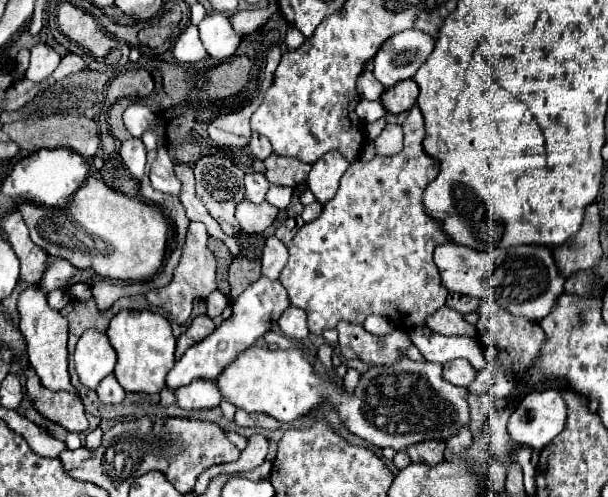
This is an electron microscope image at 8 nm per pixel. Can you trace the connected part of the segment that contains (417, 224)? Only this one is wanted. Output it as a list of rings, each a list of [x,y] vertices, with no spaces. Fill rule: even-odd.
[[[413,107],[403,123],[403,151],[391,157],[375,155],[371,161],[357,161],[351,165],[341,179],[337,195],[323,205],[319,219],[305,223],[287,245],[289,261],[279,281],[291,297],[291,305],[307,311],[311,333],[321,335],[321,331],[335,329],[341,321],[361,325],[367,313],[389,317],[397,329],[409,331],[413,327],[423,327],[431,313],[445,307],[449,291],[441,285],[441,277],[433,263],[433,251],[437,245],[451,243],[451,239],[443,233],[443,223],[435,221],[435,217],[423,209],[423,193],[439,173],[439,161],[425,153],[423,139],[423,115]]]

